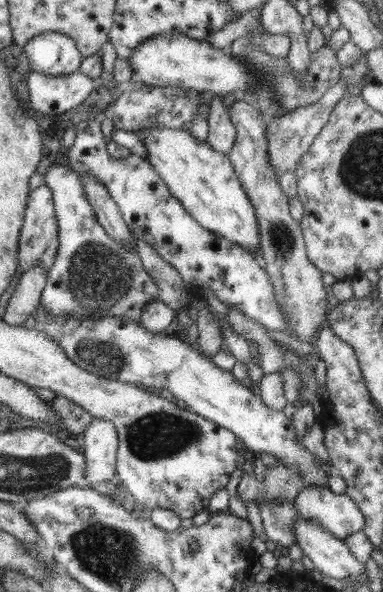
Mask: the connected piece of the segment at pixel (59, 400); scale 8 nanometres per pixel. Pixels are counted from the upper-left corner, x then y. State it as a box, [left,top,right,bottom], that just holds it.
[49,395,93,434]

